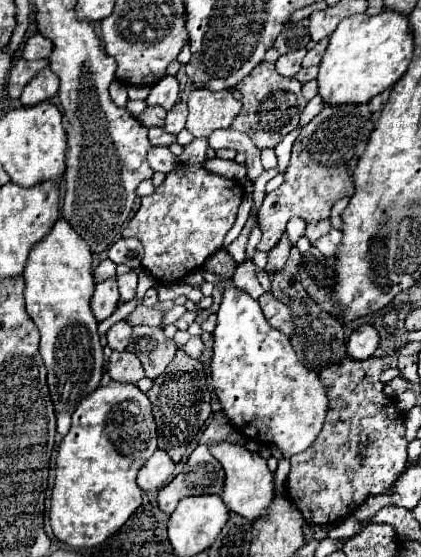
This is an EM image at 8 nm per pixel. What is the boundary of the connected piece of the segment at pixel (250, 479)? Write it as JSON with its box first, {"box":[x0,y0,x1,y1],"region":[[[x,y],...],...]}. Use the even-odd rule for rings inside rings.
{"box":[210,441,274,519],"region":[[[242,441],[238,443],[216,443],[210,445],[212,455],[222,463],[224,473],[226,473],[226,481],[224,481],[224,491],[222,491],[222,499],[226,503],[226,507],[232,513],[242,515],[244,519],[260,519],[268,515],[268,507],[274,499],[274,475],[270,473],[266,459],[262,459],[258,453],[252,453],[248,449],[244,449]]]}

